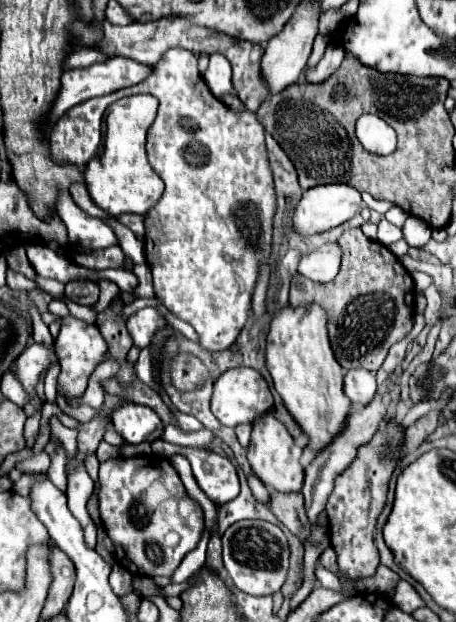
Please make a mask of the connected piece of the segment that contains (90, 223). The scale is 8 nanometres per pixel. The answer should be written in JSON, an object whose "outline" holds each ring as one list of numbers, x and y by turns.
{"outline":[[61,191,57,197,57,215,63,219,69,231,69,241,89,249,105,249,117,243,117,237,109,225,101,219,89,217,83,209,75,205,69,191]]}

